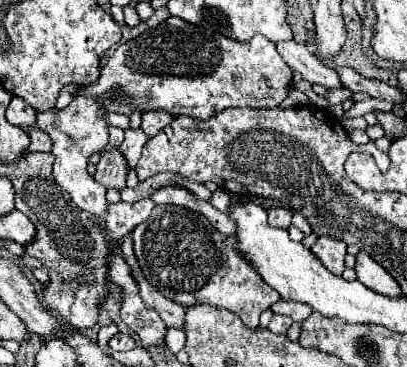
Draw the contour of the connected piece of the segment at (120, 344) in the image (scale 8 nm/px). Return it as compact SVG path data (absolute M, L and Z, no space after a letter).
M117 333L117 335L109 341L109 347L111 347L113 351L131 351L131 349L135 347L135 341L133 341L133 337L127 335L127 333Z

